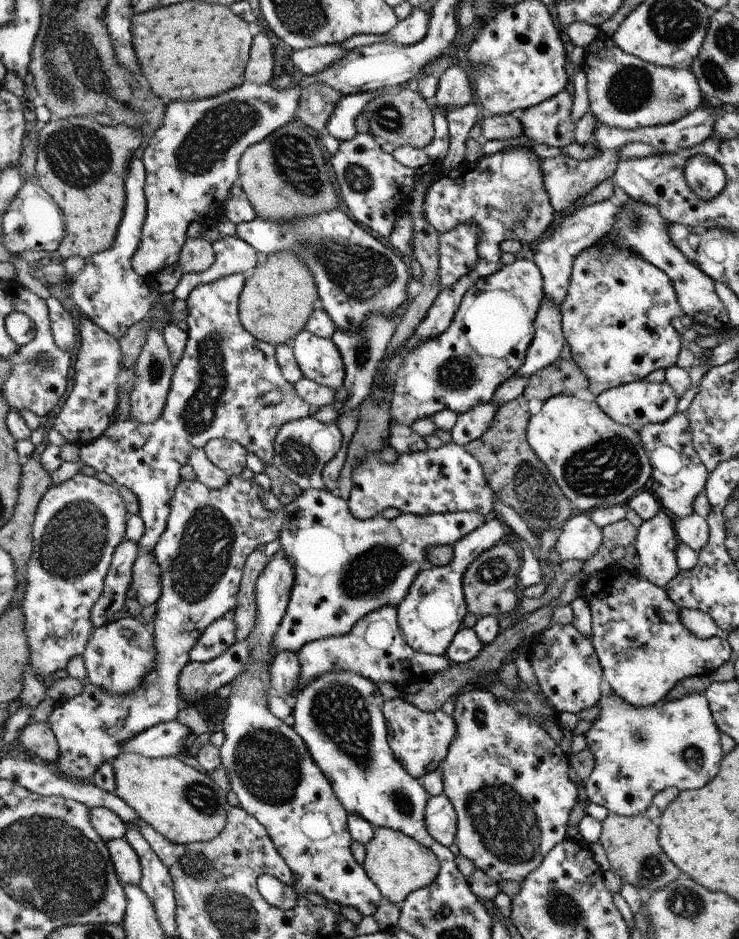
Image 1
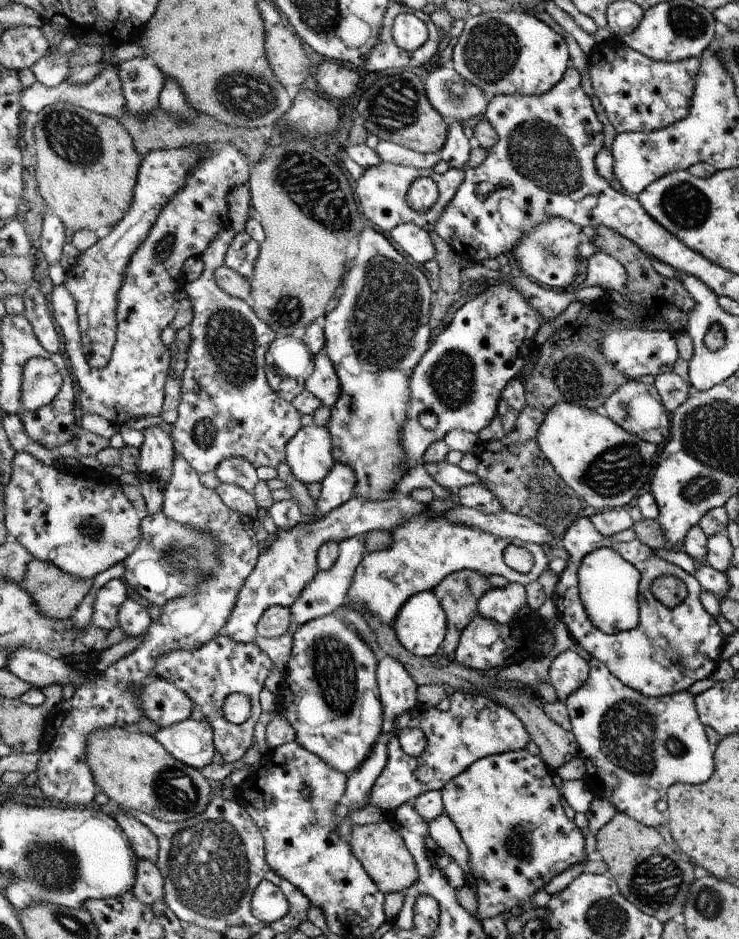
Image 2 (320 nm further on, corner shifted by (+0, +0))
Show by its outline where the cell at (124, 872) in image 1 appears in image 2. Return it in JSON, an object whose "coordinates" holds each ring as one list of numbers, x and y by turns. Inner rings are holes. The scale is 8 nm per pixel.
{"coordinates":[[140,860,131,890,144,904,162,903,165,896,165,878,156,862]]}

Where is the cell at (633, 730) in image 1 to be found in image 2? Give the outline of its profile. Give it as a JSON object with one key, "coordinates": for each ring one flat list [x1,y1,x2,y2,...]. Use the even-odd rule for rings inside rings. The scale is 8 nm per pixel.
{"coordinates":[[591,658,590,665,587,682,563,701,577,742,575,752,586,765,584,782,596,798,606,798,618,812,626,813,640,824,654,828,667,825,666,813,658,811,655,802,665,799,668,790,676,783,697,785,710,779,715,771,714,744,706,737,705,724,698,720,694,696,690,691,684,691,658,698,647,697,625,685,599,660]]}

